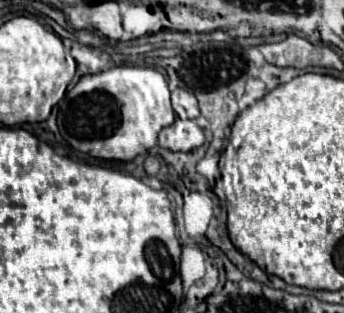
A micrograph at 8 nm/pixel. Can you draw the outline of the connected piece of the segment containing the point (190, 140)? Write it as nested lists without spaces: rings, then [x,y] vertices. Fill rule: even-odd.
[[[176,118],[172,126],[158,134],[158,144],[172,152],[190,152],[204,144],[204,134],[192,120]]]

